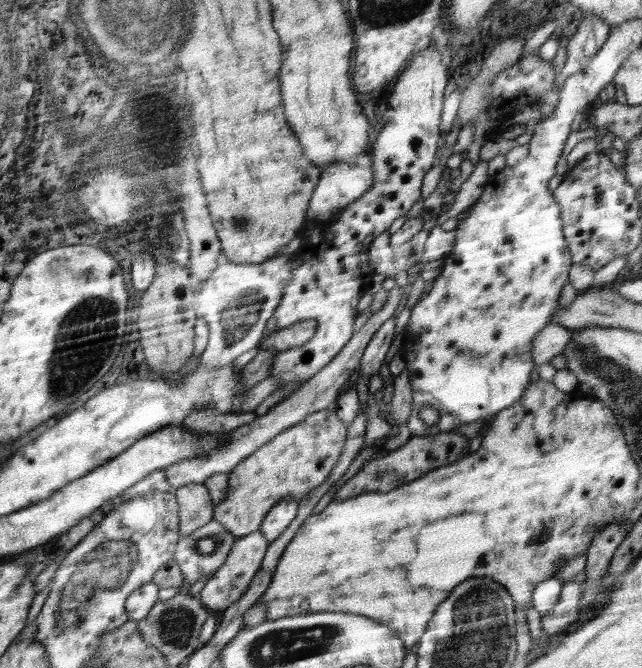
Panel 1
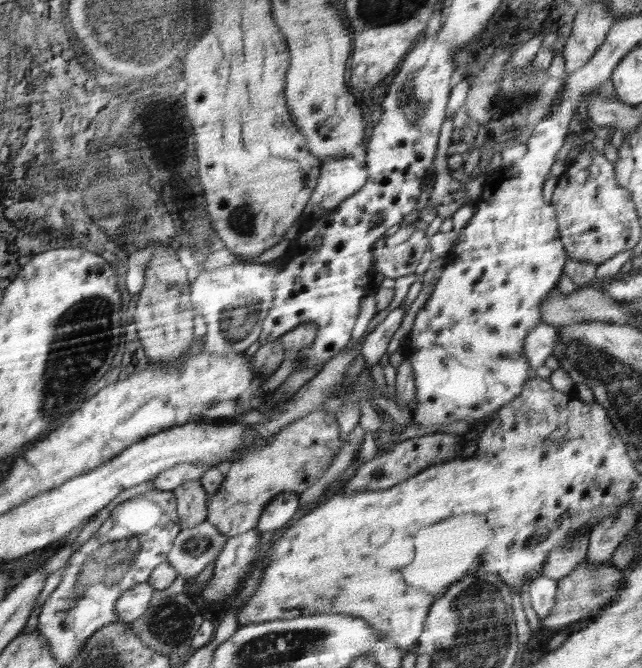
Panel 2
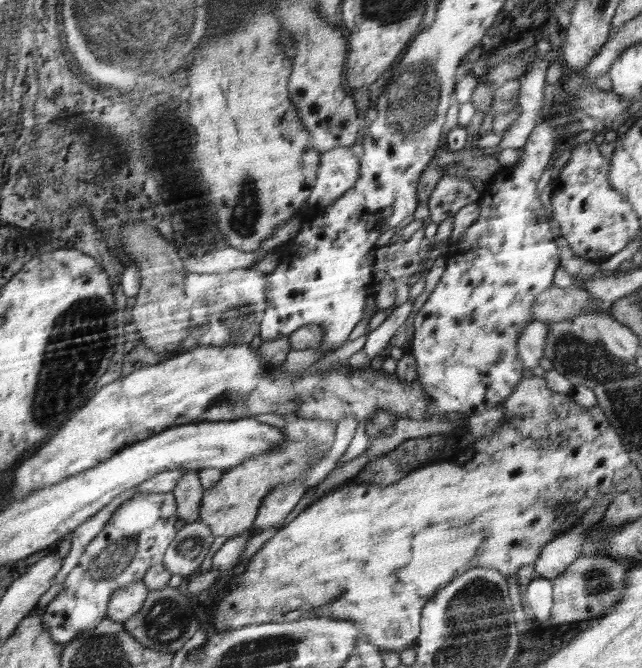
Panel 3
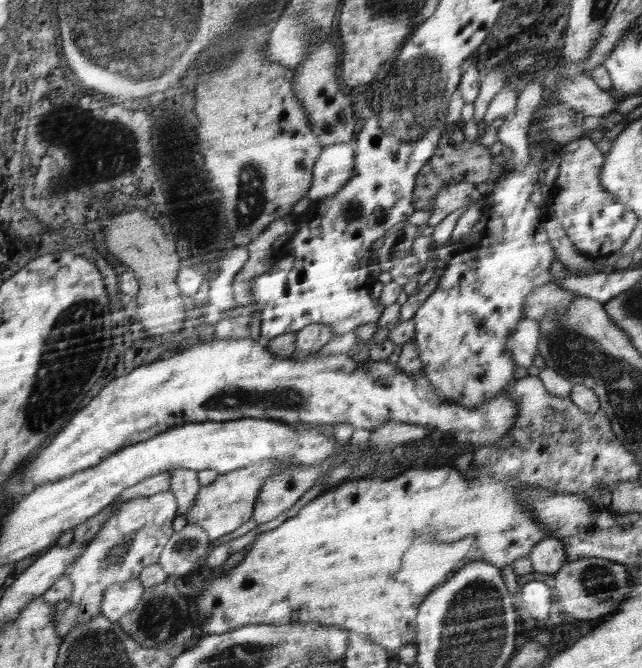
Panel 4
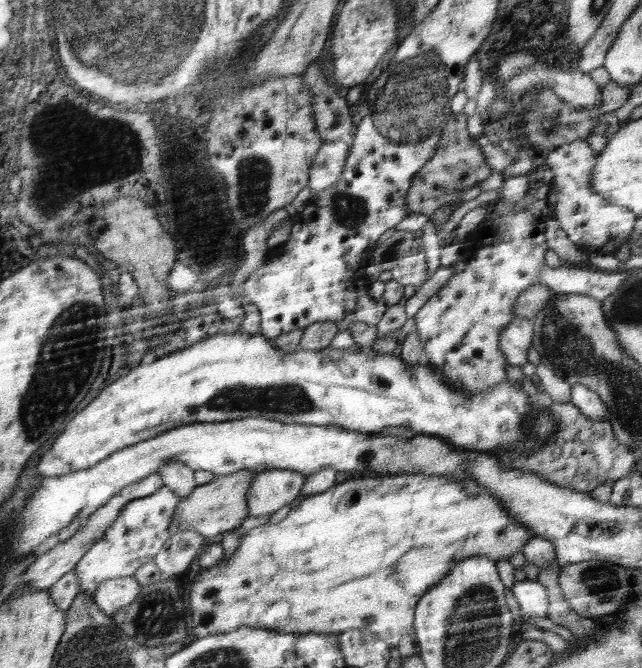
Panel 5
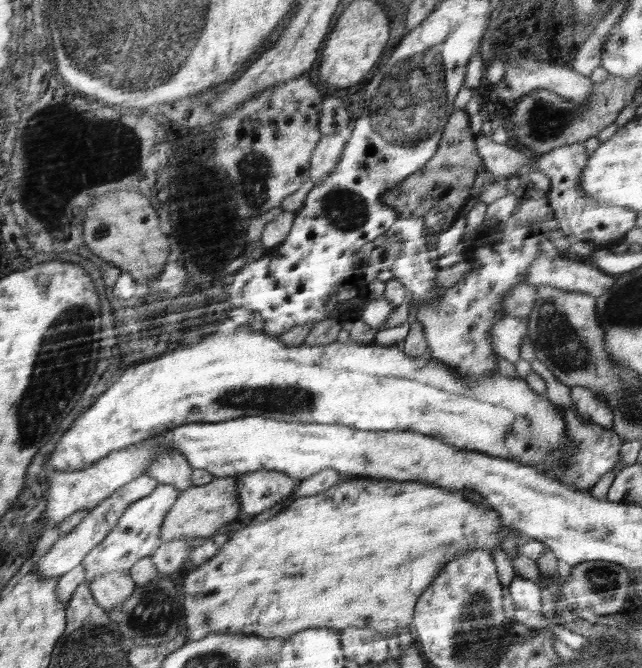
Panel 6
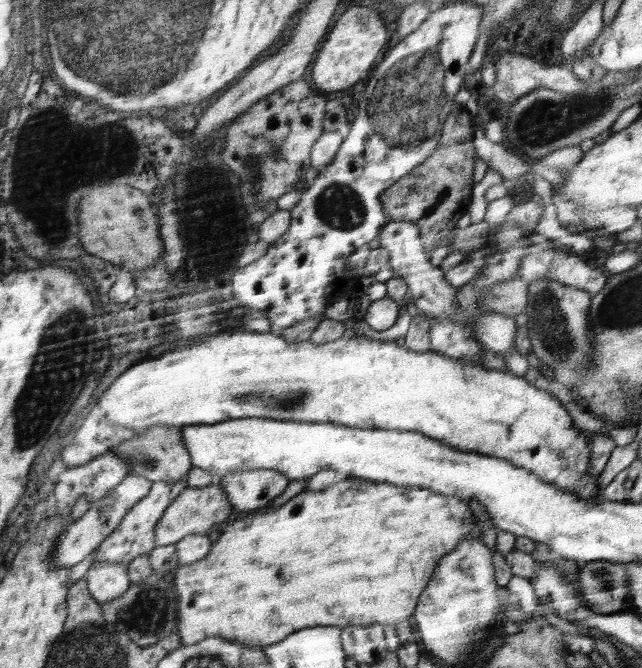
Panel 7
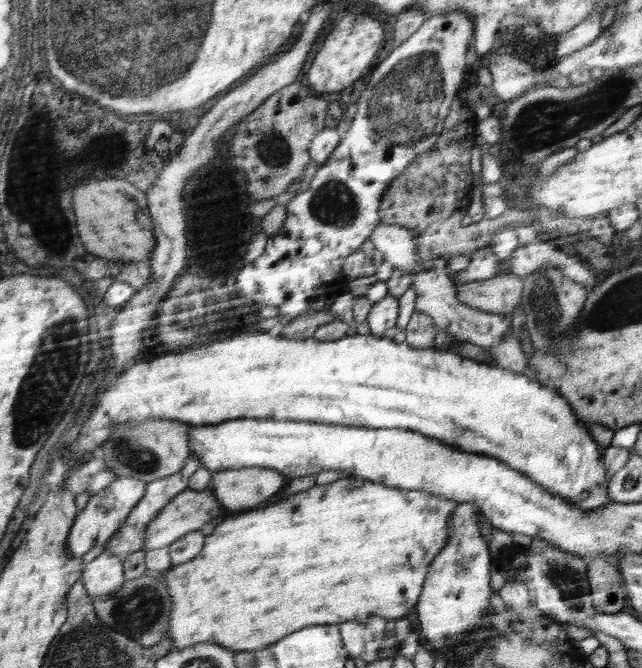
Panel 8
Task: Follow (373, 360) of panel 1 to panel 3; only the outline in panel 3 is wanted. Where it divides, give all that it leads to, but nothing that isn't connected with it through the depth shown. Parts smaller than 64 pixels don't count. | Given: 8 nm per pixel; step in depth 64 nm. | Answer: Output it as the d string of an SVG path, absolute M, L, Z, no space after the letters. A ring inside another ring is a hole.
M408 300L404 304L397 306L380 326L368 333L367 341L361 349L368 358L376 358L379 353L382 353L387 348L390 338L396 334L396 330L406 322L412 312L413 304L414 300Z

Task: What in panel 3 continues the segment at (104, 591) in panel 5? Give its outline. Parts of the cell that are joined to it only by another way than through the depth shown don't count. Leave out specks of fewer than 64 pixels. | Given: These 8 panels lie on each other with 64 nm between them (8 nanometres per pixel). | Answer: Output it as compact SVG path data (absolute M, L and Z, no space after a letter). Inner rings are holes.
M142 581L132 582L131 585L114 590L106 615L113 621L124 622L134 616L146 602L150 589Z

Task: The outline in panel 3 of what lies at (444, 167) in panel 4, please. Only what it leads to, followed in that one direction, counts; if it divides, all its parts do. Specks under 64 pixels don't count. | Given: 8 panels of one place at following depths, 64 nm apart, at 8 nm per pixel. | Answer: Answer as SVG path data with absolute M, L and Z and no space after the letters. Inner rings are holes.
M446 138L442 139L444 146L440 146L440 152L431 161L431 165L426 168L426 172L419 180L420 202L427 202L430 199L432 190L436 187L442 172L448 176L455 176L460 179L469 180L479 178L484 182L493 180L493 177L500 170L498 160L494 158L490 151L476 148L462 148L462 150L452 151L448 148Z

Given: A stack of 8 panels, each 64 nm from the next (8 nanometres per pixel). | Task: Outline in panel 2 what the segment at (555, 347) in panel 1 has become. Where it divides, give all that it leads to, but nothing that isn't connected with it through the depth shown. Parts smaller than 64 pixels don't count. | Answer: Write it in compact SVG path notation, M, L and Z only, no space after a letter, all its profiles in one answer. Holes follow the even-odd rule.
M540 322L526 338L526 356L532 369L540 369L554 352L554 346L558 344L558 327Z

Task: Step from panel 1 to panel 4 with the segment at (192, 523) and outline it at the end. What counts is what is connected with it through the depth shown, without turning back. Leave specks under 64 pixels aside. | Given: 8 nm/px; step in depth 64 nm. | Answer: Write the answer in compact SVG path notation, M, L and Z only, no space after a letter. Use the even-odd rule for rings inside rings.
M175 468L168 470L170 473L169 490L178 500L180 516L190 512L190 509L199 497L199 490L202 488L199 483L197 471L188 468Z

